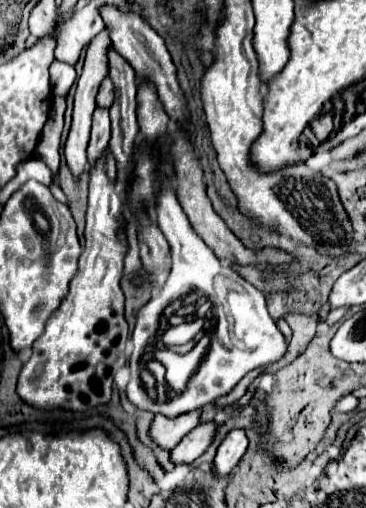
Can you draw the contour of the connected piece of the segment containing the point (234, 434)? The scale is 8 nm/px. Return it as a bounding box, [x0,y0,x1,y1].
[213,430,247,478]

